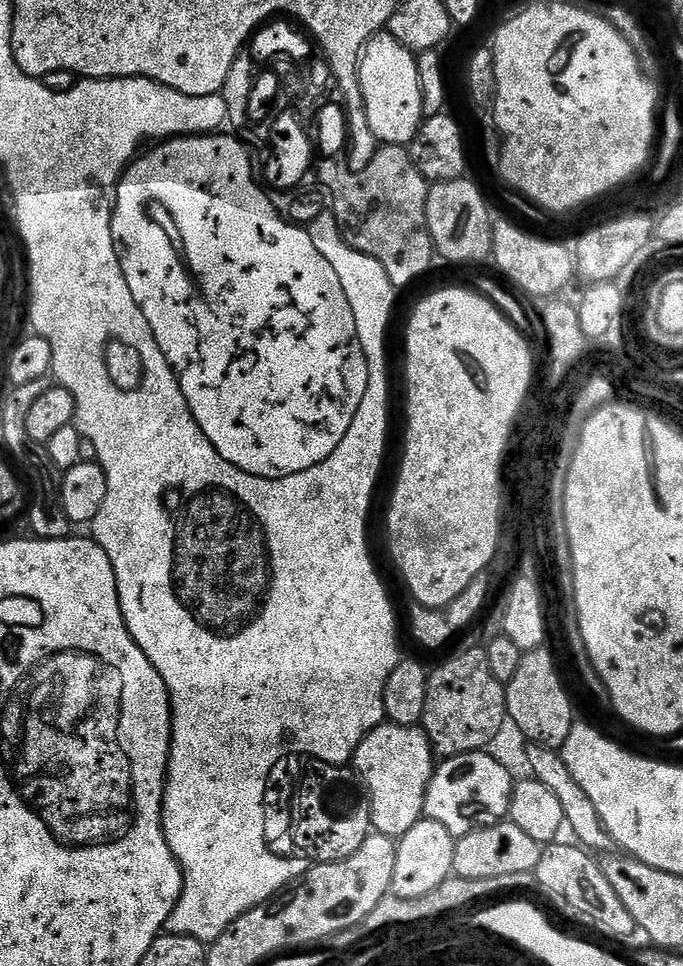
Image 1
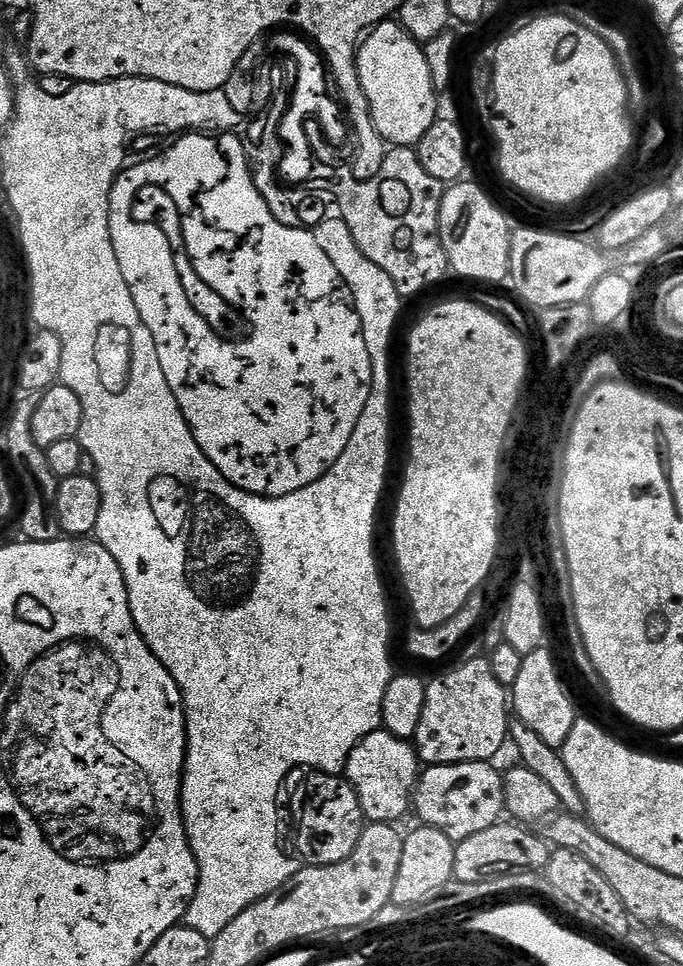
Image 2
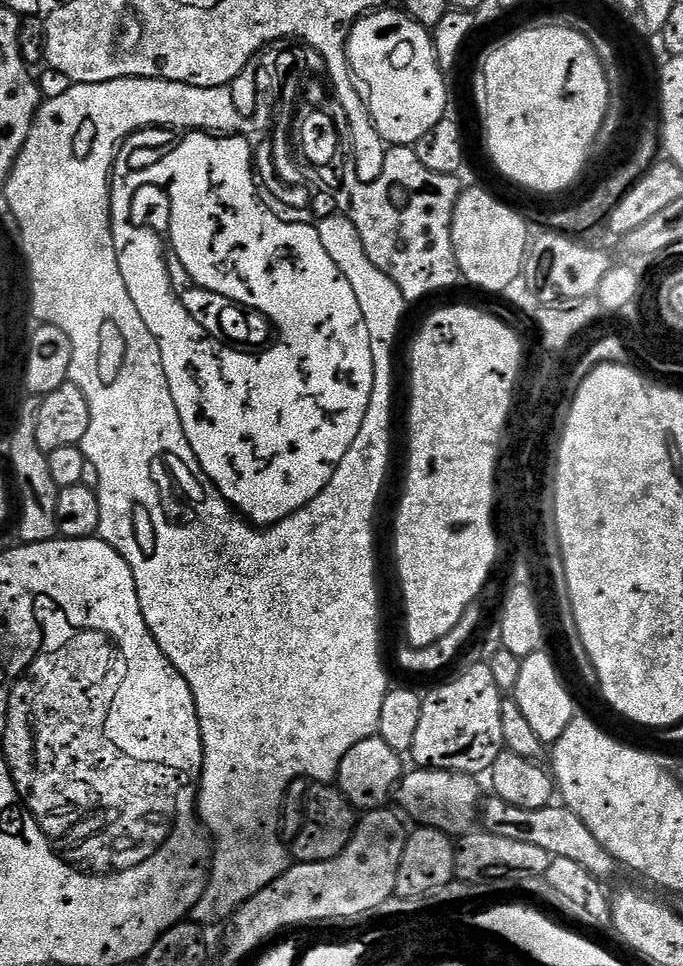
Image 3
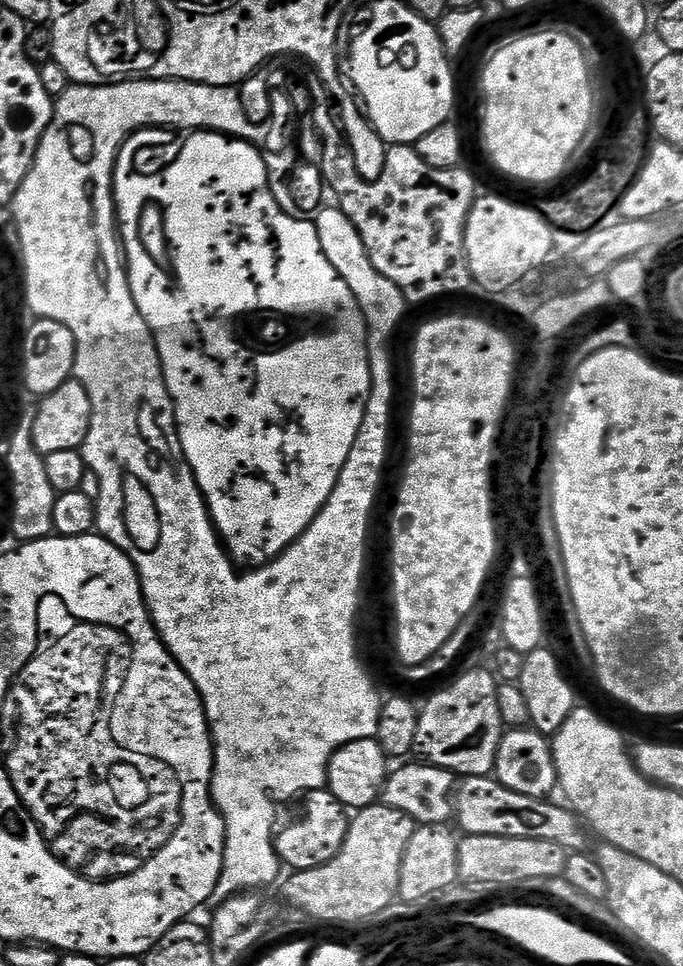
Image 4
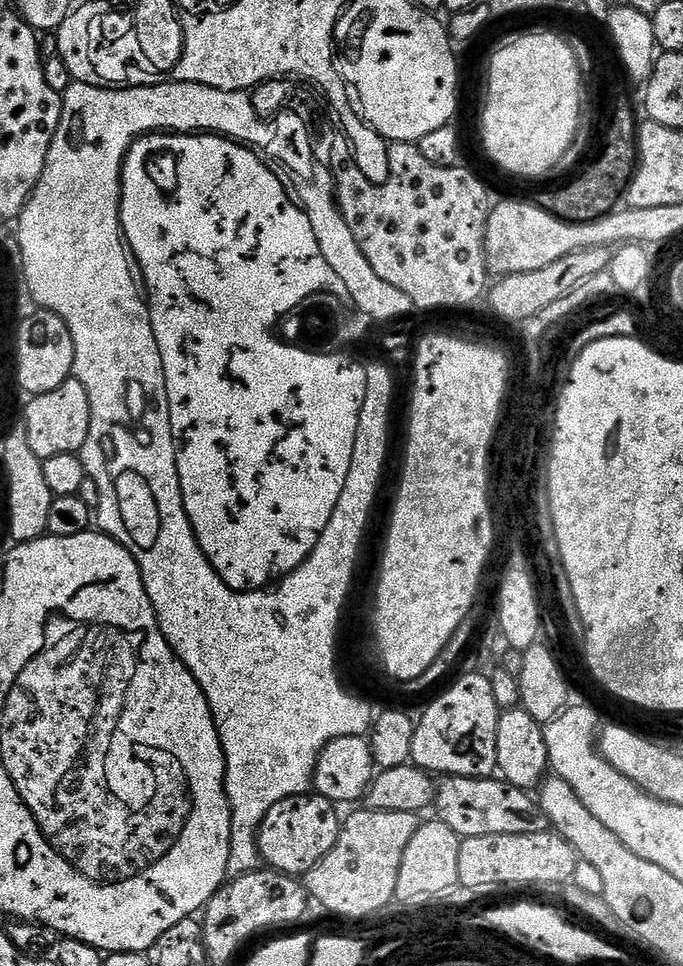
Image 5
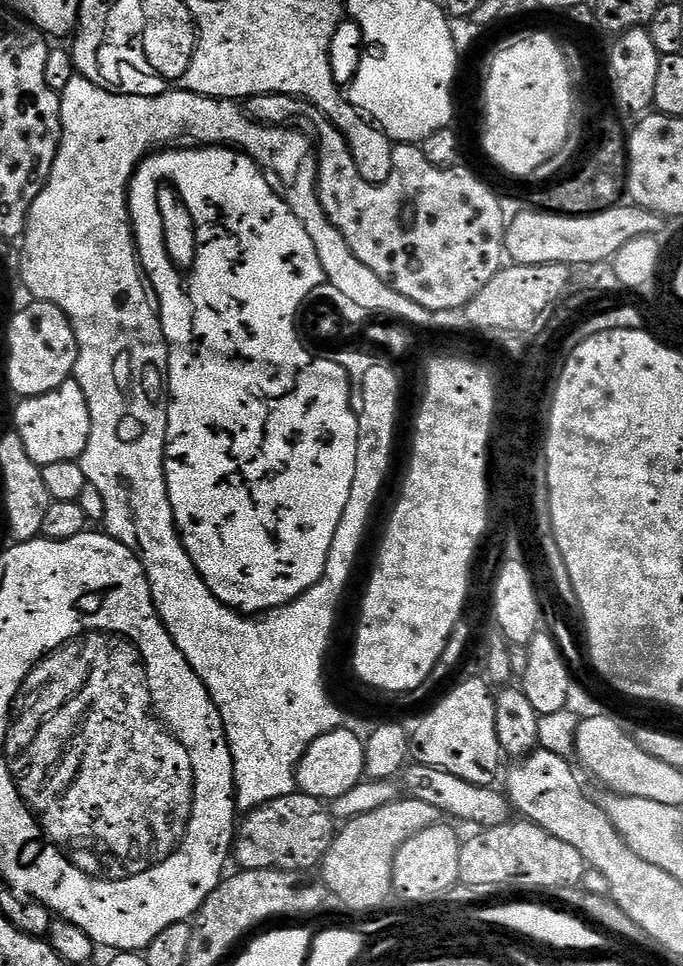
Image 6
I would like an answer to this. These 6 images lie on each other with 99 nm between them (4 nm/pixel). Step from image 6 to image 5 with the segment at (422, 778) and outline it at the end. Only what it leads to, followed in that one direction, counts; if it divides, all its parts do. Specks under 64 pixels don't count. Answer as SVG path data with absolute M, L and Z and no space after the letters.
M441 775L434 784L435 808L438 819L461 838L482 838L482 834L538 834L550 828L535 795L492 776Z

